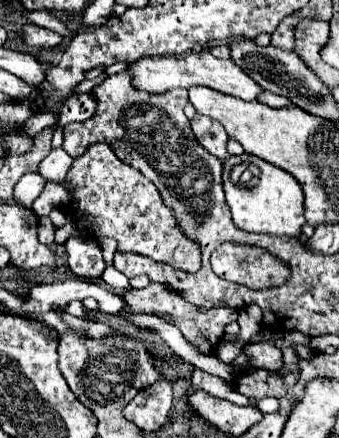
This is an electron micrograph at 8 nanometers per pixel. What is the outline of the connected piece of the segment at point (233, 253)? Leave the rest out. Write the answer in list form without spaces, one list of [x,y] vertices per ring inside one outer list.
[[[224,243],[212,253],[212,269],[226,281],[242,283],[252,289],[276,287],[286,283],[290,269],[258,247]]]

